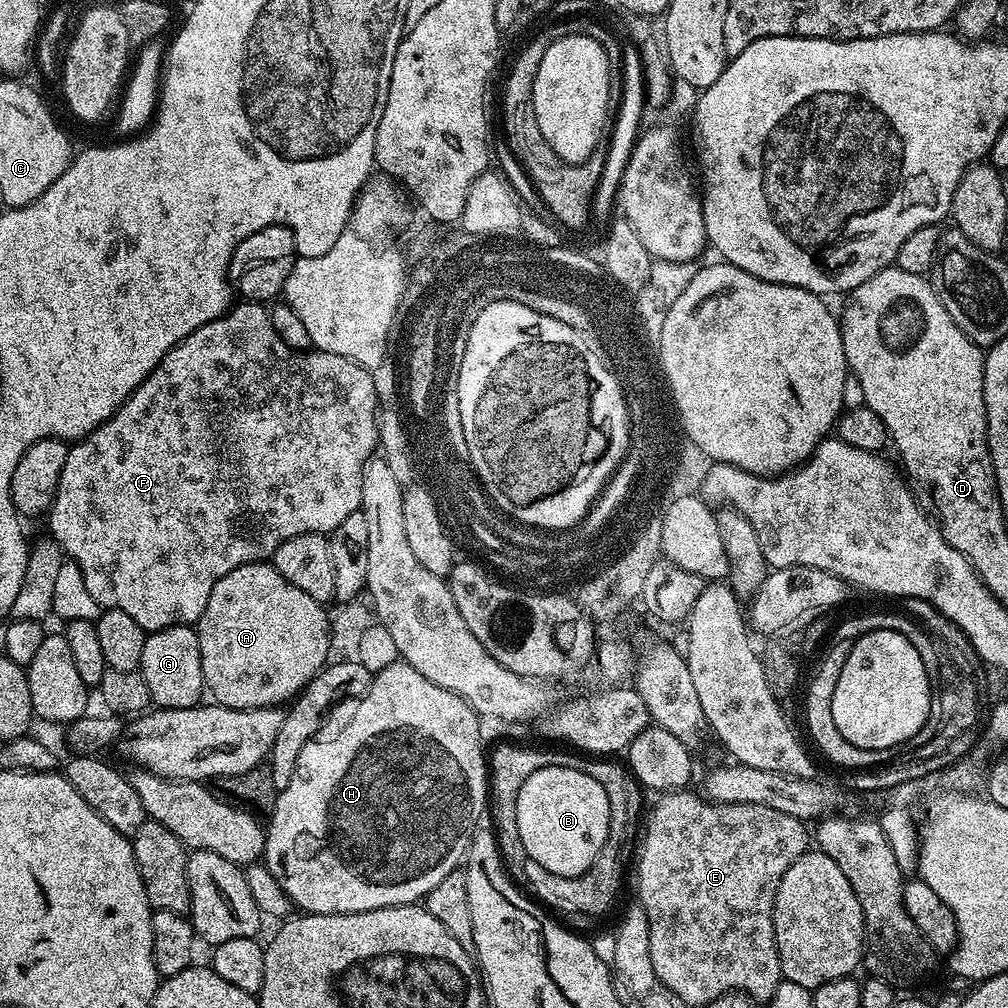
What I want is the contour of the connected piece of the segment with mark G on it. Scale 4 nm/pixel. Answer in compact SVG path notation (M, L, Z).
M175 624L169 628L163 628L157 632L149 632L145 635L144 645L142 646L142 662L138 669L142 674L142 678L146 678L146 686L150 686L150 698L152 699L152 704L155 705L157 709L162 708L195 708L201 703L200 695L205 695L206 685L204 683L204 675L202 674L202 650L198 646L198 634L196 633L195 627L186 624Z

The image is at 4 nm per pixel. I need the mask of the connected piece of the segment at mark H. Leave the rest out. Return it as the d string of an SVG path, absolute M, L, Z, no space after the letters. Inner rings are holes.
M405 662L391 664L375 673L368 692L359 697L356 713L348 720L348 725L333 740L317 738L306 742L298 754L298 762L294 762L294 774L290 774L290 782L279 789L276 805L266 824L264 837L263 863L268 865L270 874L278 882L278 886L293 905L296 904L301 913L314 916L341 916L347 912L365 912L379 908L393 908L399 904L415 904L423 901L446 874L461 867L467 857L469 847L477 831L476 823L480 815L485 815L486 805L490 800L490 768L486 763L486 748L480 741L481 717L467 704L461 696L450 690L442 690L442 686L427 681L426 678Z

